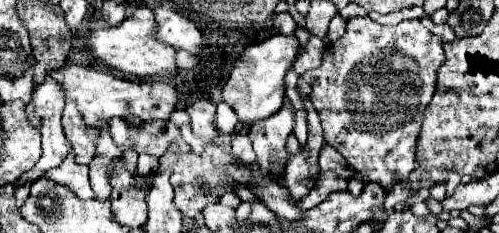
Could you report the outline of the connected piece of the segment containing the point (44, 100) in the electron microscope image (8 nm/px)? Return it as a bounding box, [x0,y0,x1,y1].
[16,76,70,186]

